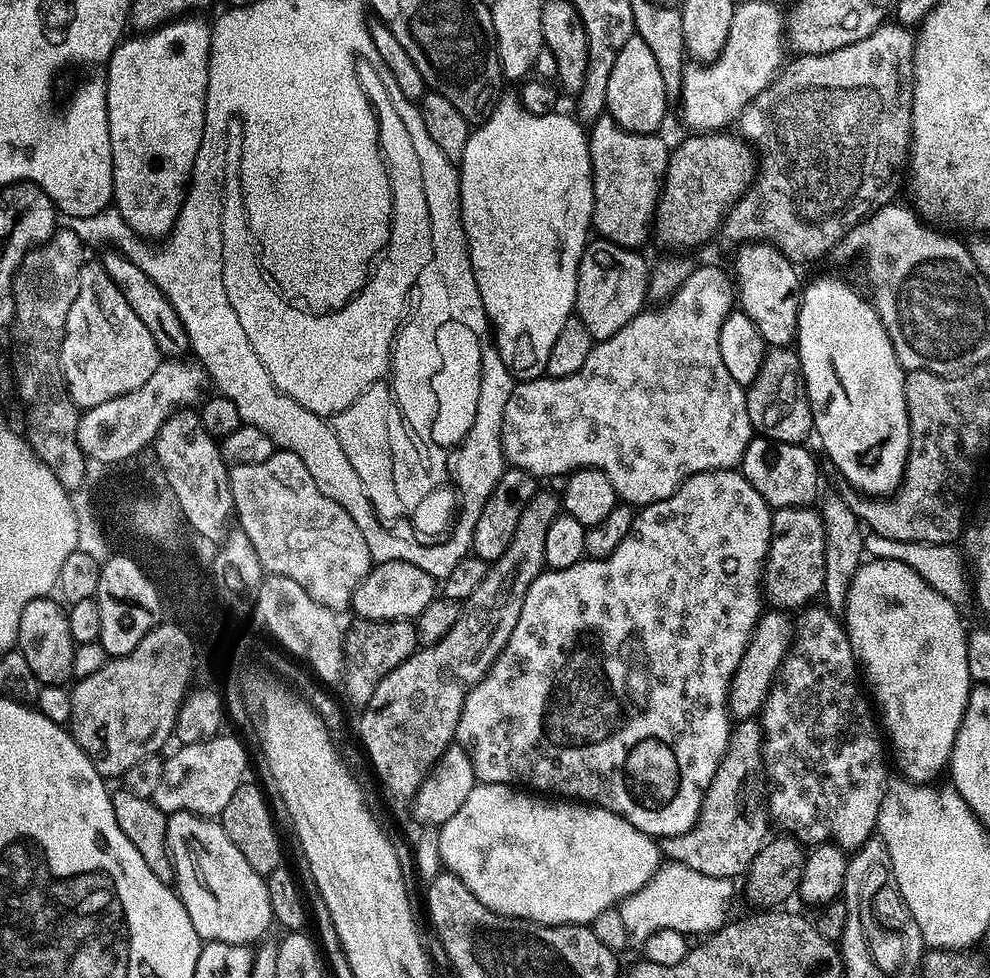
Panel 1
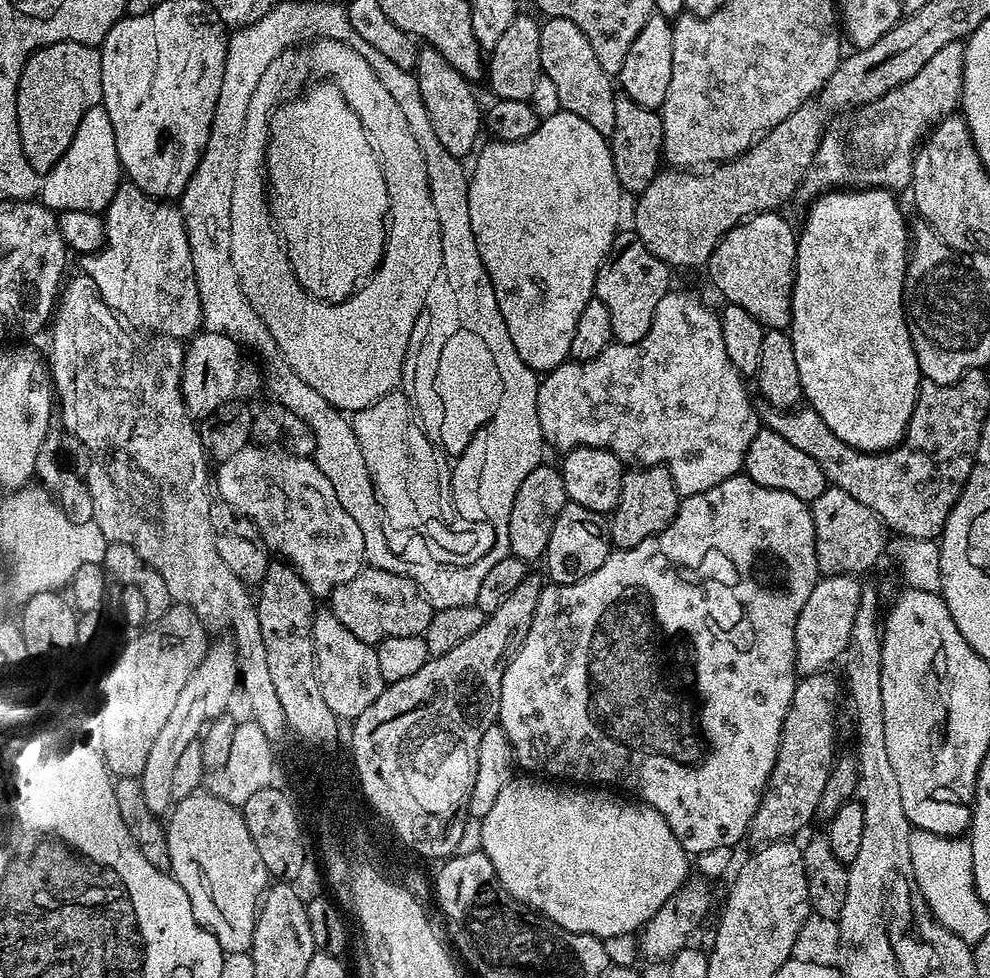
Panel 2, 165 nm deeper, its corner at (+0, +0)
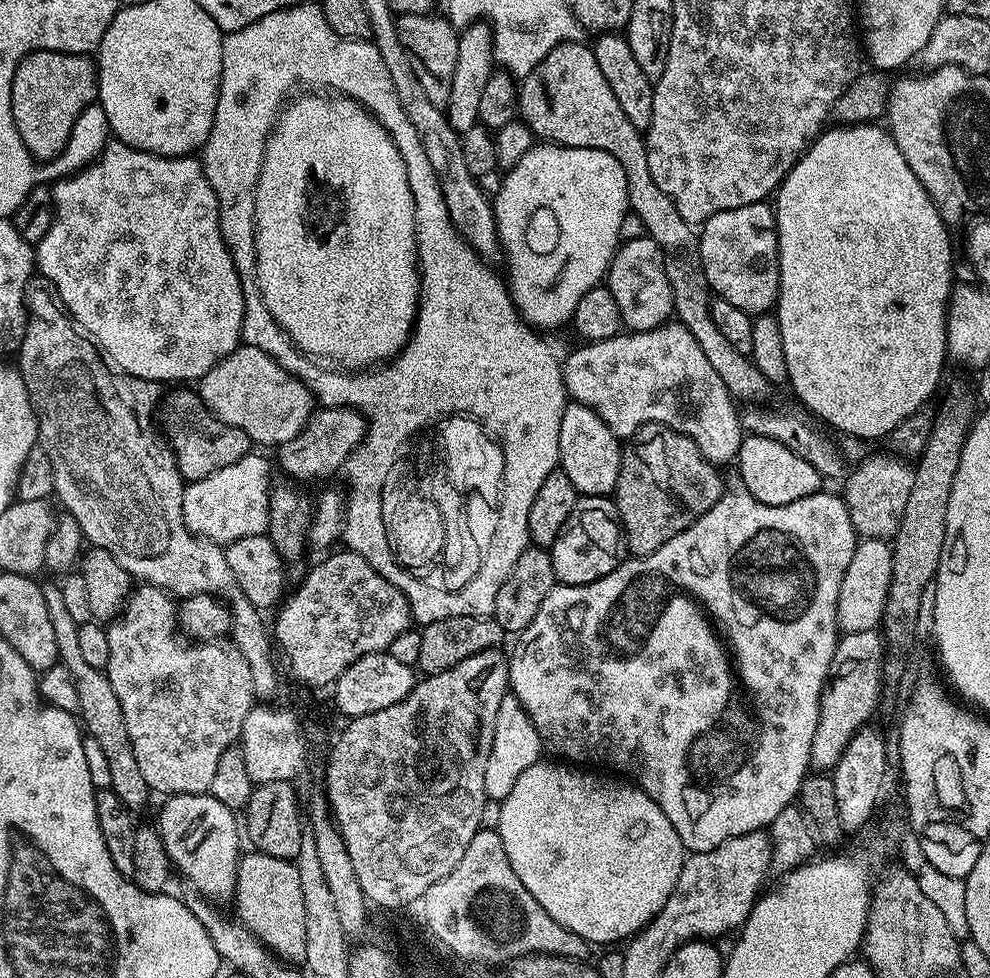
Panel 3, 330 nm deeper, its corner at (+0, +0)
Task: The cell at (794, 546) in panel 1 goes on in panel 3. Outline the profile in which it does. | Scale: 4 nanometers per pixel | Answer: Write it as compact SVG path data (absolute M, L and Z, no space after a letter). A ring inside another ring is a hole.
M896 454L891 455L870 457L843 481L844 505L857 537L891 541L902 522L906 501L910 498L910 486L914 486L914 468L907 459Z

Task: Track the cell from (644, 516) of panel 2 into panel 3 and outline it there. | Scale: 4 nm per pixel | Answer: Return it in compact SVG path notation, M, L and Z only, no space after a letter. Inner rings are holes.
M665 424L642 426L623 445L614 493L627 551L636 558L648 556L702 518L724 497L726 480L720 472L686 434Z

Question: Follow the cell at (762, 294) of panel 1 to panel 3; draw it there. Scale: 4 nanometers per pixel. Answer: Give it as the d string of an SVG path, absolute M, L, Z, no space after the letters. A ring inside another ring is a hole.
M764 202L722 210L704 221L699 233L702 267L706 270L706 282L713 293L753 318L771 313L780 293L780 251L775 211Z

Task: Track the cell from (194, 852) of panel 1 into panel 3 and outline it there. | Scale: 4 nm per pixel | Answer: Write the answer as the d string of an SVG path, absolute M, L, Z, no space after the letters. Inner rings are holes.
M182 794L181 796L169 796L163 801L164 817L160 820L158 831L163 837L165 849L175 871L181 872L194 887L201 897L213 902L220 900L231 901L236 894L236 875L242 855L240 848L240 836L242 840L242 824L236 821L237 813L233 809L222 806L218 798L211 794Z

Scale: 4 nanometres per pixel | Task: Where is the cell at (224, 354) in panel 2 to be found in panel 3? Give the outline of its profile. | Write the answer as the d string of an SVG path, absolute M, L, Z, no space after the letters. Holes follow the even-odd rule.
M249 344L235 348L225 360L218 361L205 376L201 376L198 391L219 420L238 426L238 430L245 432L256 446L279 446L290 442L314 414L312 389L278 366L273 356Z

